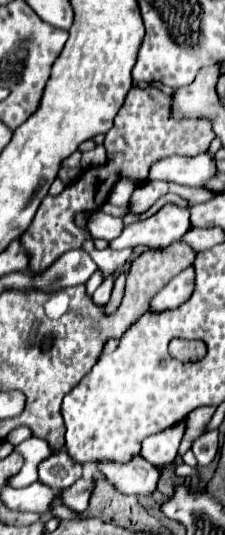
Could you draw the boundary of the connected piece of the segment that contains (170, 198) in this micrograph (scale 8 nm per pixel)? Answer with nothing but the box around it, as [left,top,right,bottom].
[139,193,189,220]

